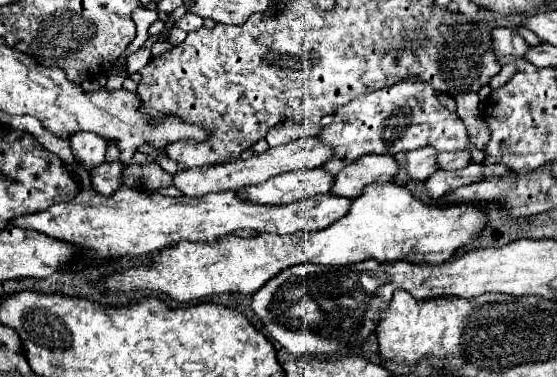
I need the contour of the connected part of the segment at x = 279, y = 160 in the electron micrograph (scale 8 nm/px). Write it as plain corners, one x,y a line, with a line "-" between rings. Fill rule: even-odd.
309,137
309,139
291,141
291,143
285,143
279,147
271,147
261,155
247,155
247,157
241,157
237,161
229,161
229,163
207,165
203,169
195,167
195,169
179,171
179,173
175,173
173,181
175,181
175,187
183,191
183,195
201,197
207,193
217,193
217,191
227,191
227,189
237,191
245,185
259,185
259,183
267,181
269,177
275,177
275,175
287,173
287,171
323,167
327,161
331,161
331,145
323,145
323,141
319,141
317,137

